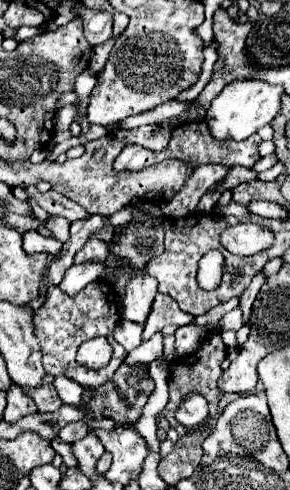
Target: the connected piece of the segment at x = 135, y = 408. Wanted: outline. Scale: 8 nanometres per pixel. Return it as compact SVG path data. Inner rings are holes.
M122 364L116 374L96 390L92 404L82 402L82 408L88 410L94 418L110 416L116 420L116 424L134 424L154 390L154 382L152 378L146 378L136 386L128 386L126 376L132 368L134 366Z

